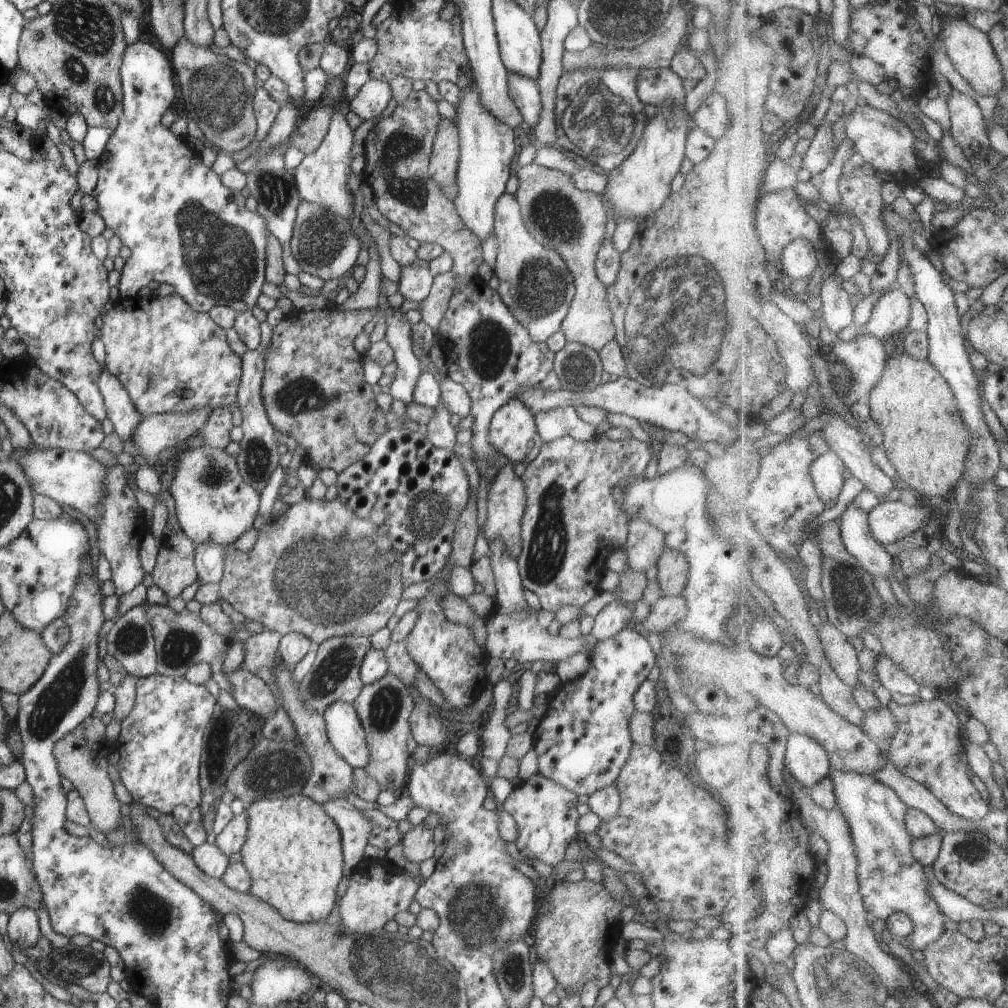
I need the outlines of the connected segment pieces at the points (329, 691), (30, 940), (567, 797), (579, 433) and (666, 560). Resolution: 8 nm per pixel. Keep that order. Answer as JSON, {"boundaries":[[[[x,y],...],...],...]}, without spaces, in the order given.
{"boundaries":[[[[360,635],[332,637],[319,644],[310,672],[299,682],[299,697],[308,710],[323,715],[336,701],[353,705],[365,685],[359,677],[363,656],[371,649],[370,639]]],[[[26,907],[9,916],[7,932],[13,946],[18,946],[22,952],[33,947],[43,936],[38,927],[37,912]]],[[[536,773],[522,781],[520,786],[514,787],[499,807],[505,809],[516,821],[515,842],[525,860],[540,860],[553,868],[564,860],[566,848],[570,846],[570,842],[578,838],[580,833],[577,828],[577,820],[580,816],[576,811],[578,805],[577,794]]],[[[558,407],[534,415],[538,434],[544,443],[569,436],[577,441],[592,440],[598,428],[584,422],[574,407]]],[[[665,548],[657,560],[657,579],[662,596],[680,596],[688,580],[689,562],[686,555],[676,549]]]]}

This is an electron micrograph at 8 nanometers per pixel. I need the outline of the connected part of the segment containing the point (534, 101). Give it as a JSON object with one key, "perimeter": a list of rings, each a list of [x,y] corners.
{"perimeter":[[[509,71],[507,81],[510,98],[523,116],[525,127],[530,131],[538,122],[542,108],[536,79]]]}

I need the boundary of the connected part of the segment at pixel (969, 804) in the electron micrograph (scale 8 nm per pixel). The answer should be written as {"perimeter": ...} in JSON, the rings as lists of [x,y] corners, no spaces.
{"perimeter":[[[938,696],[925,698],[913,705],[900,705],[892,700],[888,706],[898,717],[901,728],[889,751],[895,766],[925,784],[955,814],[971,821],[985,819],[994,808],[968,774],[966,740],[962,733],[964,724],[959,712]]]}

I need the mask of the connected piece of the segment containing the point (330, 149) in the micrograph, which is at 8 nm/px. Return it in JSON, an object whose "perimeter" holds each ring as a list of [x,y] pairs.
{"perimeter":[[[336,107],[321,145],[315,151],[305,155],[294,170],[295,185],[302,201],[328,209],[350,224],[354,216],[353,194],[348,187],[353,160],[350,158],[353,132],[346,122],[345,116]]]}

